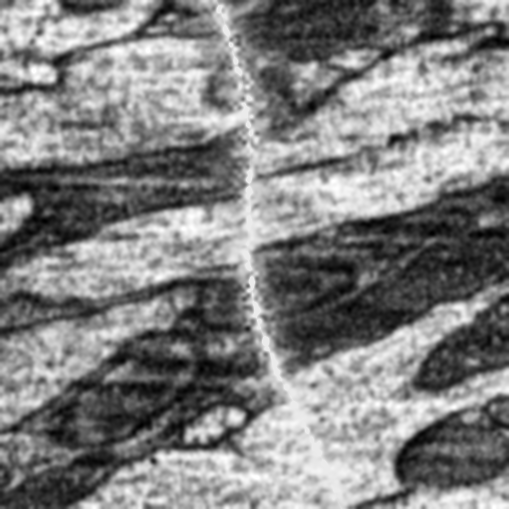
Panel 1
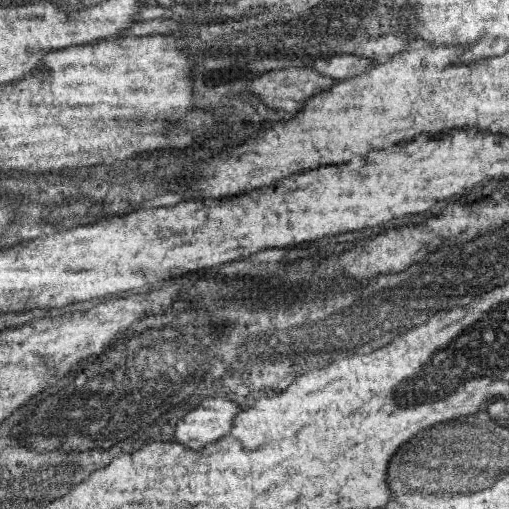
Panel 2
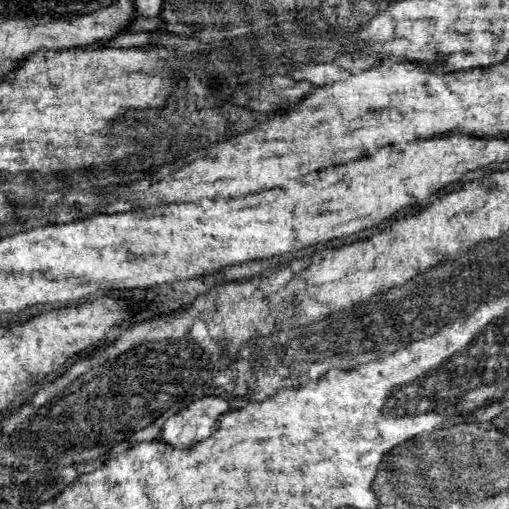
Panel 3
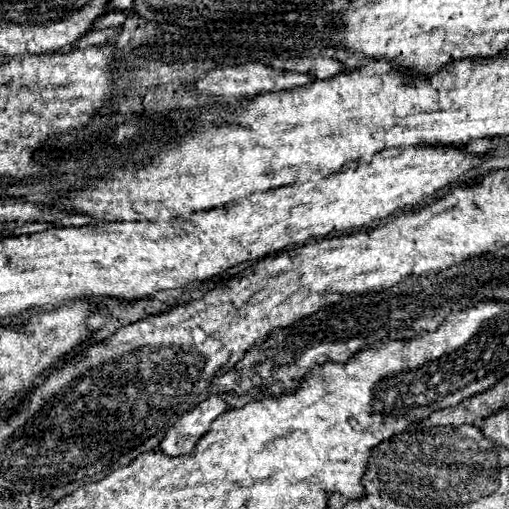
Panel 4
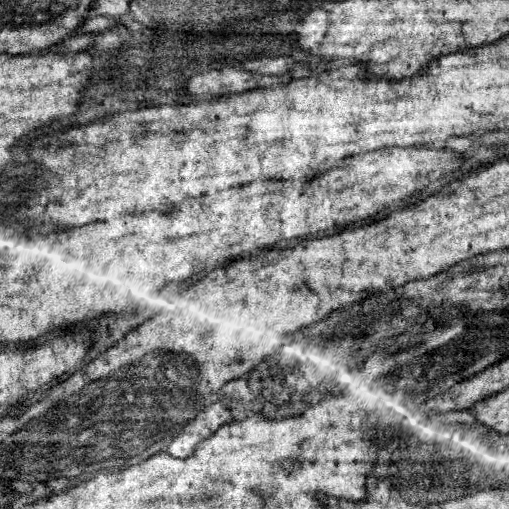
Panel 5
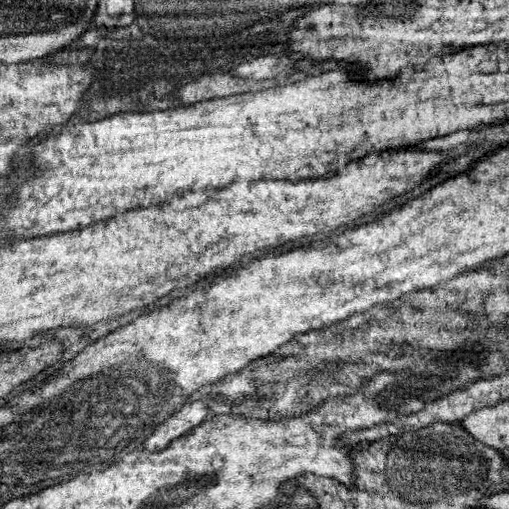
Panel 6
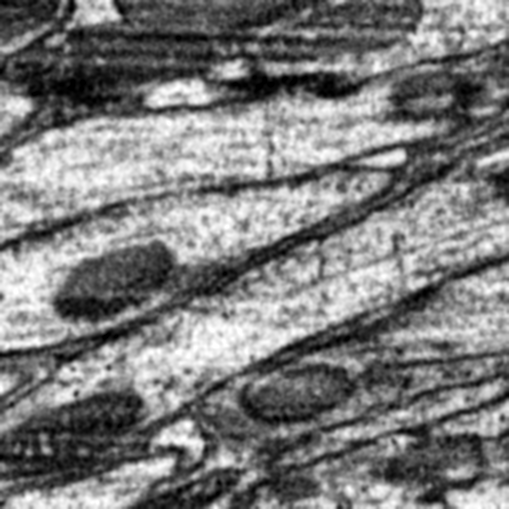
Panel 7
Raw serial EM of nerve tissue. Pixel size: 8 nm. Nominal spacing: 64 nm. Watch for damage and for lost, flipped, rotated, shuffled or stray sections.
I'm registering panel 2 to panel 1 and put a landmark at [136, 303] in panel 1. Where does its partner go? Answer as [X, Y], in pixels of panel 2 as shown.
[134, 297]

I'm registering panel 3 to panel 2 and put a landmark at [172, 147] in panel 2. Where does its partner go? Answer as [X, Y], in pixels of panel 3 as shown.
[169, 148]

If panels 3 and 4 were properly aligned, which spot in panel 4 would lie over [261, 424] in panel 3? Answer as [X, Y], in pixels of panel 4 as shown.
[263, 421]

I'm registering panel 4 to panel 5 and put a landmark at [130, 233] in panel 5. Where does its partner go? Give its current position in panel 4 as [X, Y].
[130, 240]

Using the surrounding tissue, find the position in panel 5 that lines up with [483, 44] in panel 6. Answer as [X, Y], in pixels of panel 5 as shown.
[472, 45]

